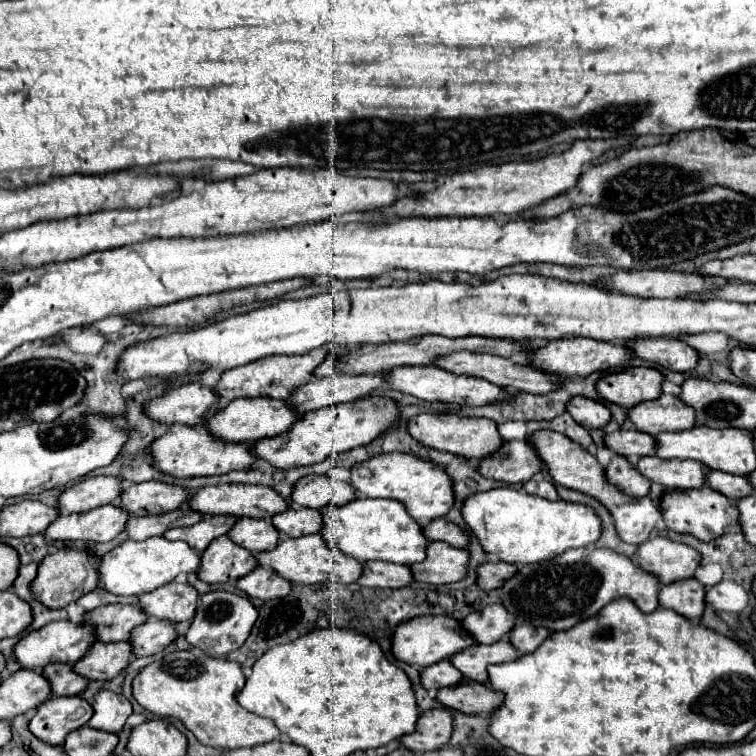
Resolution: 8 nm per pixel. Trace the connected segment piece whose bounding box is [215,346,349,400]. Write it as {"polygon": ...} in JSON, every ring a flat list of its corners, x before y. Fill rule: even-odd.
{"polygon":[[317,348,315,352,307,352,303,356,267,356,265,358,255,360,255,364,245,364,243,368,231,368,227,370,219,384,215,386,215,390,219,392,221,398,227,400,235,400,235,398,257,398,257,396,271,396,271,398,287,398,291,396,293,388,299,388,307,382,311,382,315,378,315,368,327,360,327,356,335,354,335,356,345,356,349,352,349,348,343,348,339,352,335,352,333,348]]}

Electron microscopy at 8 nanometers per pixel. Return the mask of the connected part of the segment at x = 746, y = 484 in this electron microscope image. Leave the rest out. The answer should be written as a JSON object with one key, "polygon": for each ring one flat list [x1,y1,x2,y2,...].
{"polygon":[[707,472,707,484,733,500,747,498,755,492,747,476,731,476,727,472]]}

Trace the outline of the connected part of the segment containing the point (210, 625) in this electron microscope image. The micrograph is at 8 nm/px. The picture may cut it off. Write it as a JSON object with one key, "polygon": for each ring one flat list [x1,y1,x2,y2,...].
{"polygon":[[223,590,207,592,207,594,201,594,201,606,197,608,195,620,189,626,185,638,189,644,197,648,211,650,215,656,225,656,231,650,237,650,247,640,255,620,257,620,257,610,249,598,223,592]]}

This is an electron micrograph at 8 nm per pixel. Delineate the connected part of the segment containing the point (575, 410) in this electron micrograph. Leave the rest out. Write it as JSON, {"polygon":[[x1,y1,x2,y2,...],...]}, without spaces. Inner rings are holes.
{"polygon":[[575,396,567,404,567,412,571,412,573,420,577,420,587,430,597,430,597,428,601,430,611,420,611,412,609,412,609,408,605,404,583,398,583,396]]}

